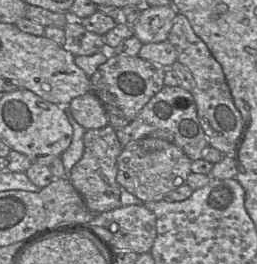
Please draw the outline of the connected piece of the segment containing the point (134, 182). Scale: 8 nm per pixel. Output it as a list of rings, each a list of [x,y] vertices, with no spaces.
[[[142,138],[122,148],[117,159],[117,182],[143,203],[156,203],[186,184],[192,161],[177,146],[162,139]]]

